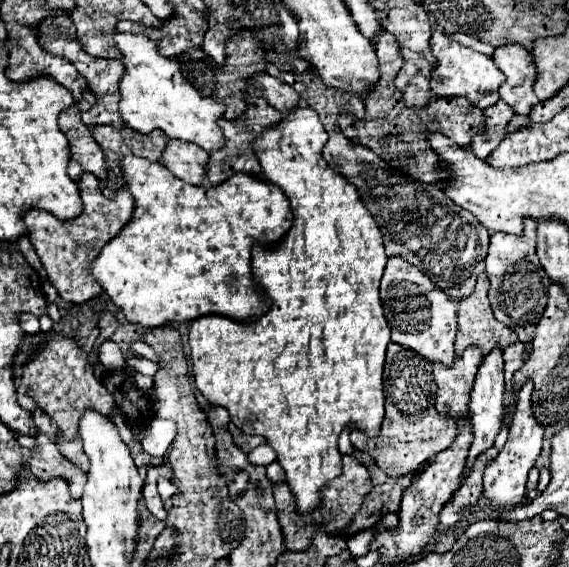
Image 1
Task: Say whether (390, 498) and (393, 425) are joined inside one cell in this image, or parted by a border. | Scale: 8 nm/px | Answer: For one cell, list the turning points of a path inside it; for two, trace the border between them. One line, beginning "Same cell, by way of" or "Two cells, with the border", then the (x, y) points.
Two cells, with the border (355, 450), (367, 453), (372, 457), (375, 464), (382, 468), (388, 477), (411, 477)

